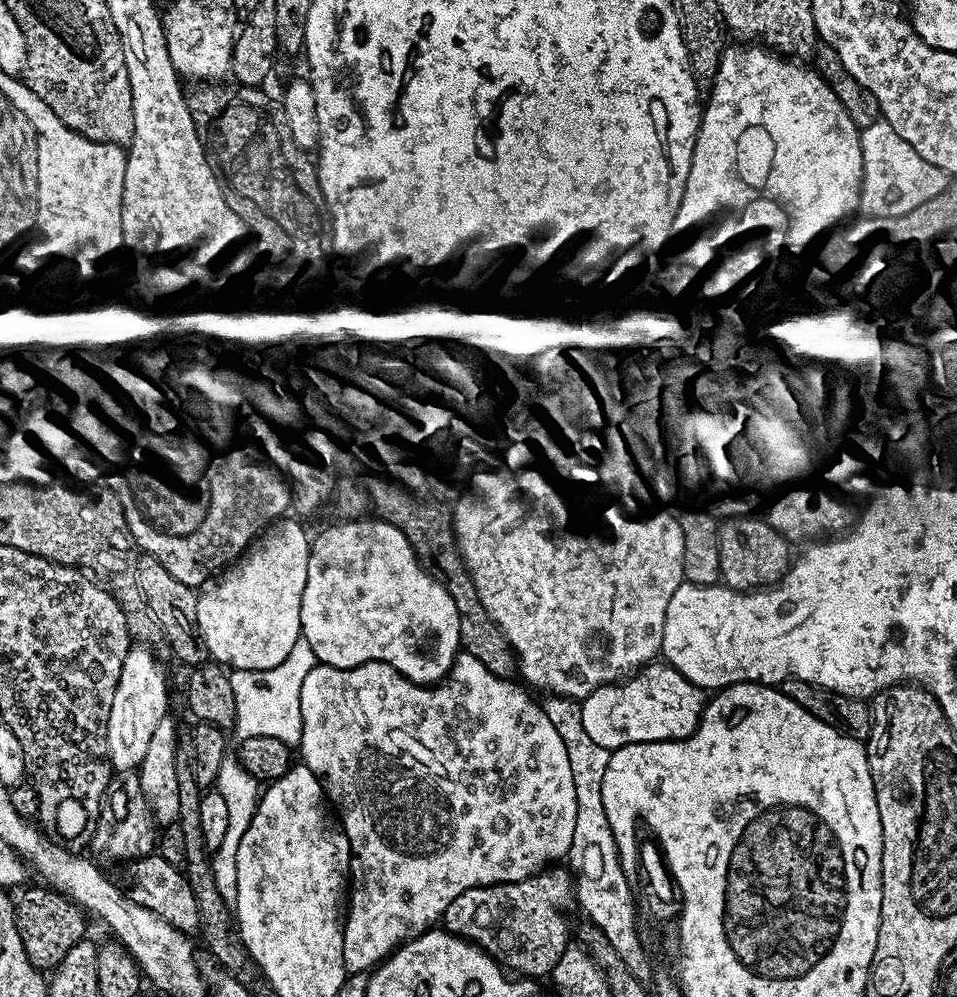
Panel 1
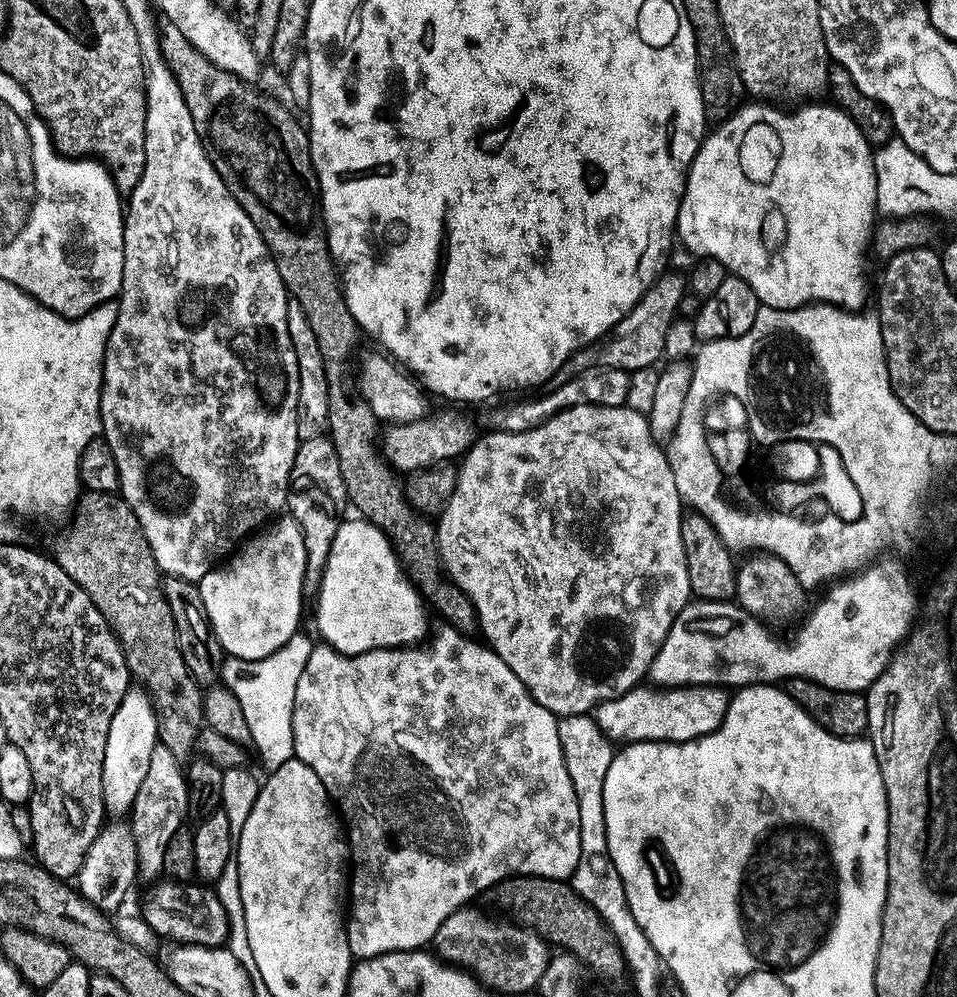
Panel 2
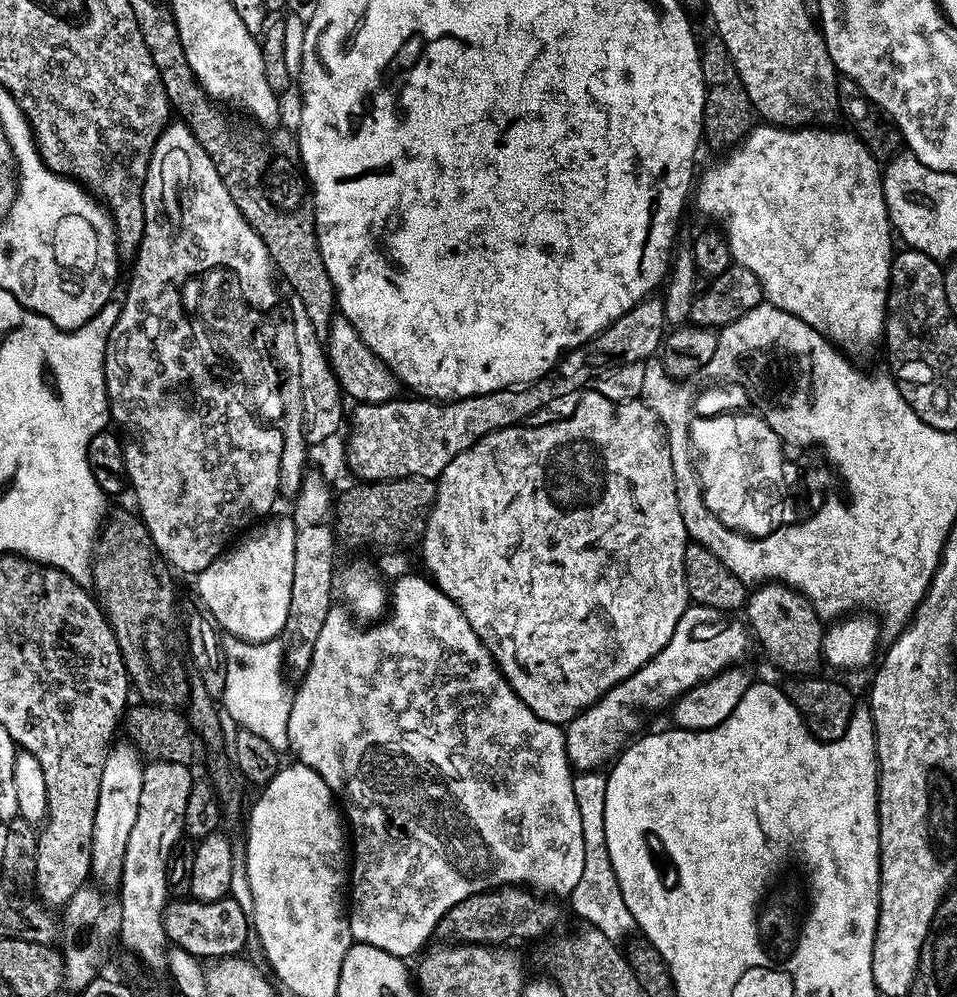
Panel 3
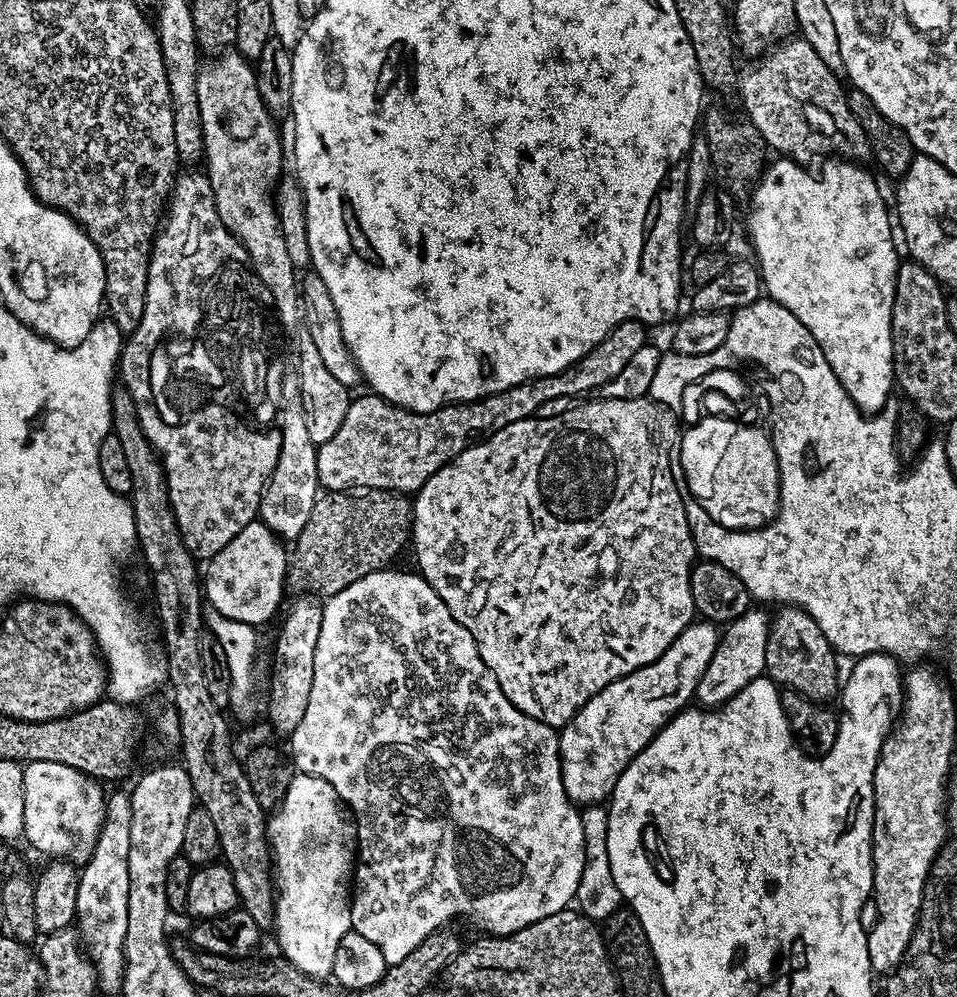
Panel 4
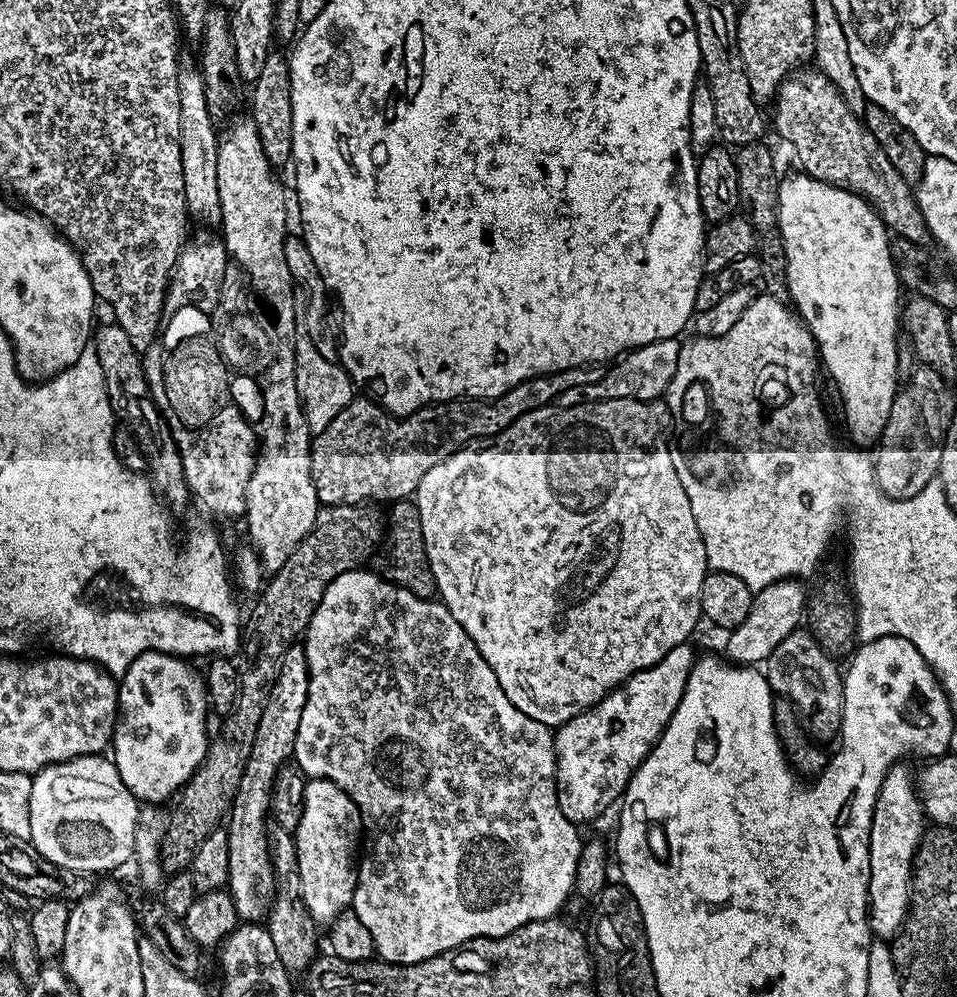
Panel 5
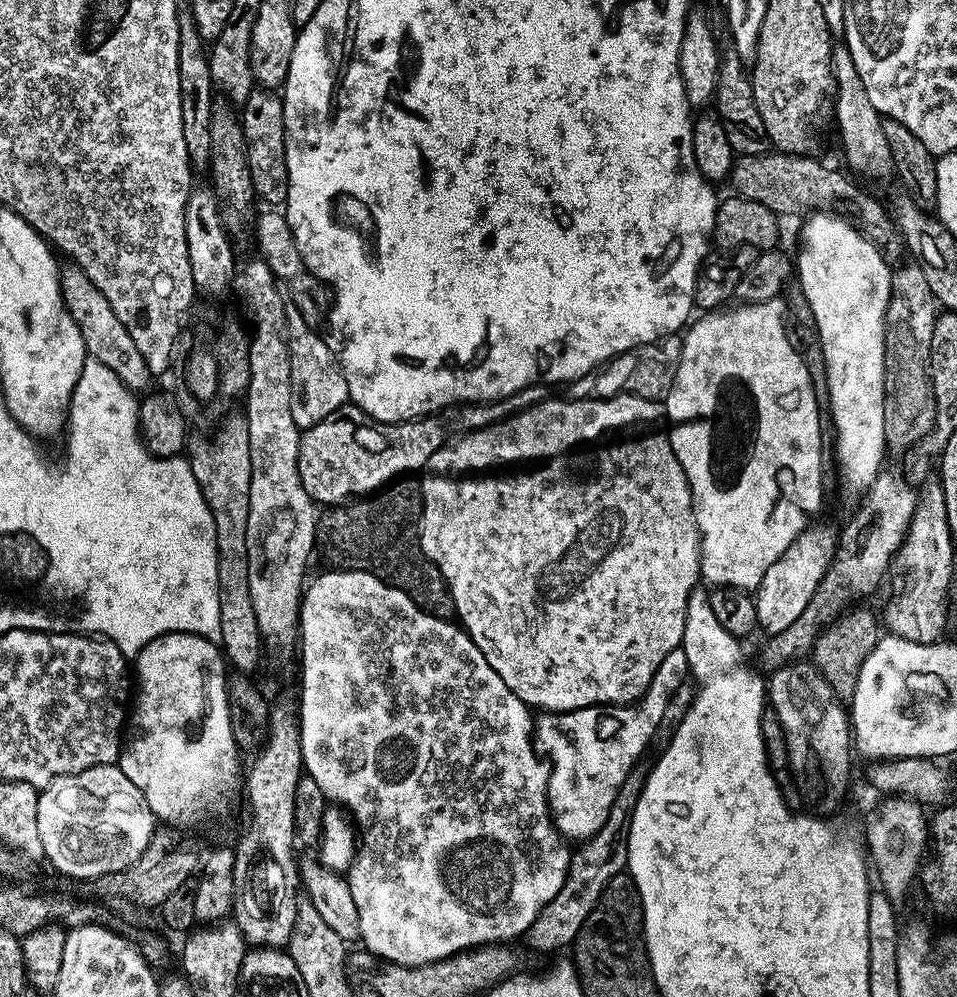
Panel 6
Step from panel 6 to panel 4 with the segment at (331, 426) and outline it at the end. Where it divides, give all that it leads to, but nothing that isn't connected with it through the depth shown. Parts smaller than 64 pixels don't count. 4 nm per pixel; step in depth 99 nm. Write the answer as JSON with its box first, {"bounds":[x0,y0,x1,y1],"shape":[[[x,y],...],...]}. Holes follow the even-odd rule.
{"bounds":[316,320,649,494],"shape":[[[623,320],[594,350],[590,350],[578,362],[571,364],[566,370],[549,376],[539,376],[533,380],[522,382],[508,392],[499,392],[493,396],[485,396],[482,400],[470,400],[463,404],[446,404],[433,412],[409,412],[400,408],[381,396],[367,394],[349,403],[346,418],[342,418],[342,426],[338,426],[338,434],[330,438],[330,442],[319,445],[316,450],[318,481],[329,492],[347,492],[354,488],[381,488],[391,492],[415,494],[420,487],[442,466],[446,466],[457,454],[464,452],[472,444],[494,435],[498,430],[510,426],[519,420],[531,420],[546,406],[546,402],[554,402],[558,398],[584,398],[595,393],[610,378],[618,378],[622,370],[634,358],[637,350],[649,343],[649,329],[641,320]]]}

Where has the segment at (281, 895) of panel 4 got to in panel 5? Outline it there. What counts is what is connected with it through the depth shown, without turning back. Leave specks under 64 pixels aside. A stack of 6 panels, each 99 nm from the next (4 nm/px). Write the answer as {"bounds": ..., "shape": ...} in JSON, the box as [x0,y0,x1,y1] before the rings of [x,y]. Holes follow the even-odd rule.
{"bounds":[294,778,362,925],"shape":[[[315,778],[307,781],[304,809],[294,839],[302,898],[317,925],[331,925],[352,903],[352,896],[356,893],[358,837],[361,832],[362,821],[358,806],[337,784]]]}

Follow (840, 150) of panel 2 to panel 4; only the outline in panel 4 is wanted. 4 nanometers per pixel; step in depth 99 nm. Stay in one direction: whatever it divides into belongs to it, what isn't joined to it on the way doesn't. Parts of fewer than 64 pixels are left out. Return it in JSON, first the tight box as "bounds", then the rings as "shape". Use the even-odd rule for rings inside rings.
{"bounds":[746,158,898,414],"shape":[[[791,158],[773,159],[765,167],[764,175],[760,177],[760,181],[756,183],[755,188],[752,190],[750,197],[752,209],[748,212],[748,220],[746,216],[746,232],[750,237],[750,248],[754,253],[755,263],[760,270],[763,291],[771,299],[776,300],[782,306],[786,306],[786,310],[790,310],[790,314],[794,314],[794,318],[798,318],[798,322],[802,322],[802,326],[806,326],[806,330],[810,330],[814,342],[818,342],[822,354],[826,354],[826,362],[830,362],[830,370],[834,370],[838,382],[842,382],[846,394],[850,394],[850,398],[860,407],[861,412],[875,414],[882,411],[885,404],[889,403],[891,396],[888,395],[891,394],[892,388],[894,392],[894,373],[892,371],[892,307],[894,306],[894,294],[896,293],[896,270],[898,267],[896,244],[892,241],[894,220],[890,215],[889,205],[888,208],[884,205],[884,196],[880,193],[880,188],[876,185],[875,178],[864,169],[864,166],[851,160],[839,158],[833,159],[828,163],[832,164],[826,165],[821,170],[820,176],[811,176],[804,169],[807,167],[803,163]]]}

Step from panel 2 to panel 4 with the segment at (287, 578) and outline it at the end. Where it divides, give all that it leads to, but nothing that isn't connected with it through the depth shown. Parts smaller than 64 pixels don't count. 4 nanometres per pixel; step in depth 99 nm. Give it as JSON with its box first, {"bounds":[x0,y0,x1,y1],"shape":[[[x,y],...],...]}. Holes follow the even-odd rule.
{"bounds":[202,518,290,626],"shape":[[[257,518],[248,523],[248,527],[238,530],[218,554],[207,561],[206,575],[202,588],[206,600],[218,614],[232,616],[234,622],[246,622],[260,626],[264,616],[280,604],[280,576],[287,577],[290,567],[290,556],[287,551],[280,552],[281,537],[265,528],[264,521]]]}

